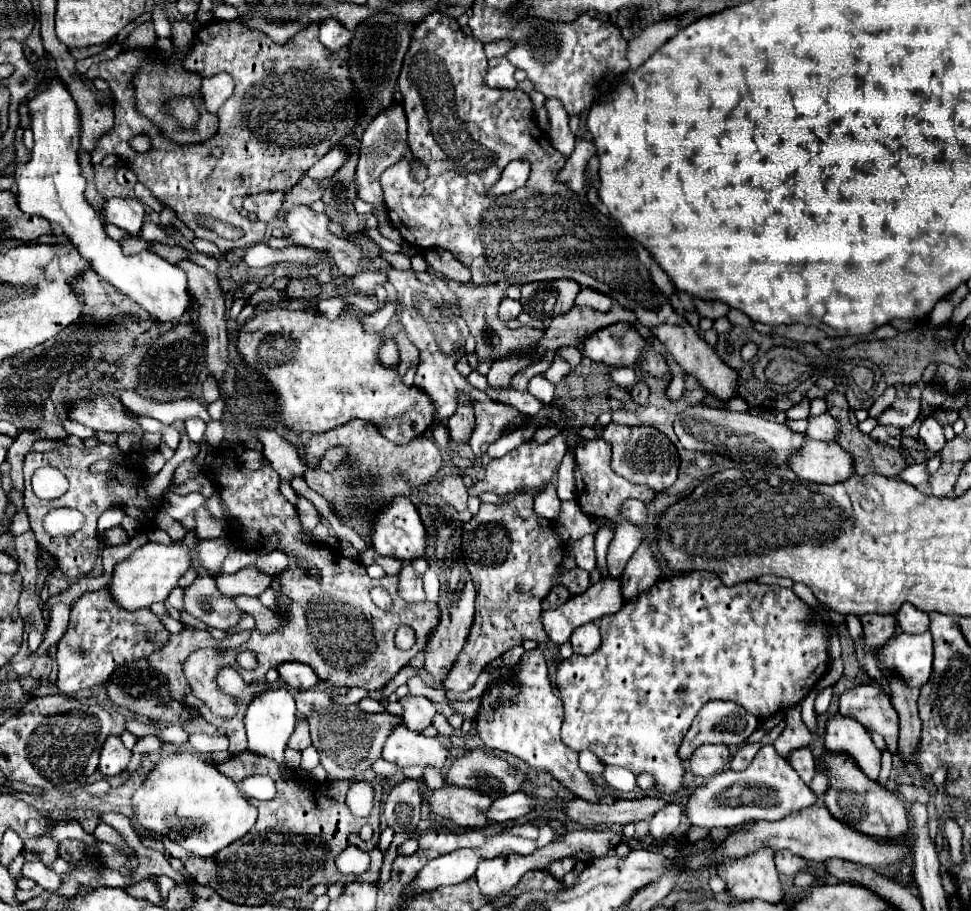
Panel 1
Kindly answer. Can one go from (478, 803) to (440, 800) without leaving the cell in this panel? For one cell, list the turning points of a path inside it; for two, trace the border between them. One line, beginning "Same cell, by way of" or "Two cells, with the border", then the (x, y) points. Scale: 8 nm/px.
Same cell, by way of (454, 793)

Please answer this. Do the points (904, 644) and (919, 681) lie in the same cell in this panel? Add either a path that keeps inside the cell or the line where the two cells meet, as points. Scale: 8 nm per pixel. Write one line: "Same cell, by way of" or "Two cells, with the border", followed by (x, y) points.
Same cell, by way of (904, 664)

